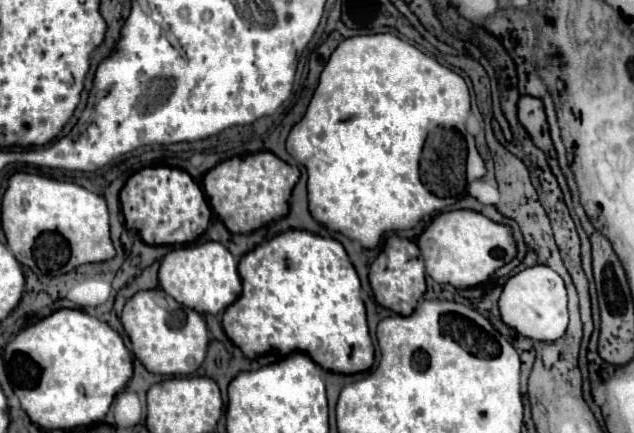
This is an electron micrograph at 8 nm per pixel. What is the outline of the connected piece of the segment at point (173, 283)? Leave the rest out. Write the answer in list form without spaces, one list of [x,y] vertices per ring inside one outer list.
[[[219,242],[173,248],[159,266],[159,286],[179,304],[199,314],[219,314],[241,294],[241,280],[233,255]]]

